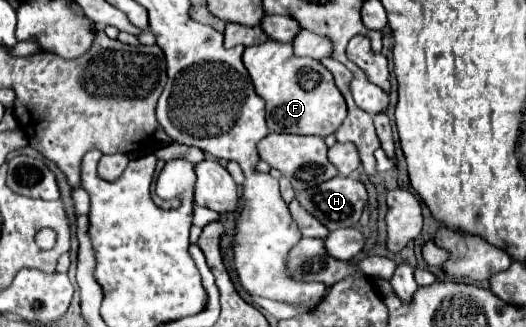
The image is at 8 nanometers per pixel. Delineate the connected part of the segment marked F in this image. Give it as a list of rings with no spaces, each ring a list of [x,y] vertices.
[[[265,41],[261,45],[245,47],[243,63],[249,71],[253,87],[267,103],[267,127],[273,133],[293,133],[283,129],[297,129],[295,135],[327,137],[347,117],[347,105],[341,91],[335,87],[331,71],[311,57],[295,57],[291,43]]]

